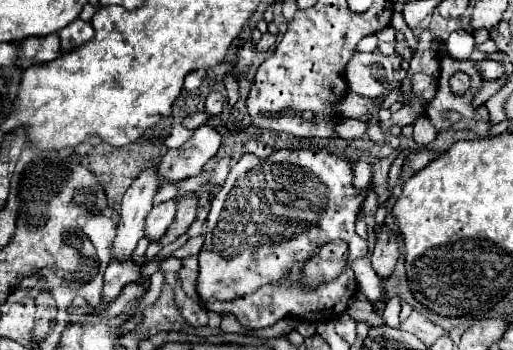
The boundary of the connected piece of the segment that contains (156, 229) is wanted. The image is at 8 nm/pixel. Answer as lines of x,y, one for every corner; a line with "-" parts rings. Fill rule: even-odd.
169,199
157,207
153,207
145,219
145,233
143,237
147,237
149,241
161,241
161,237
165,235
167,227
171,225
173,217
175,217
177,205
175,199

